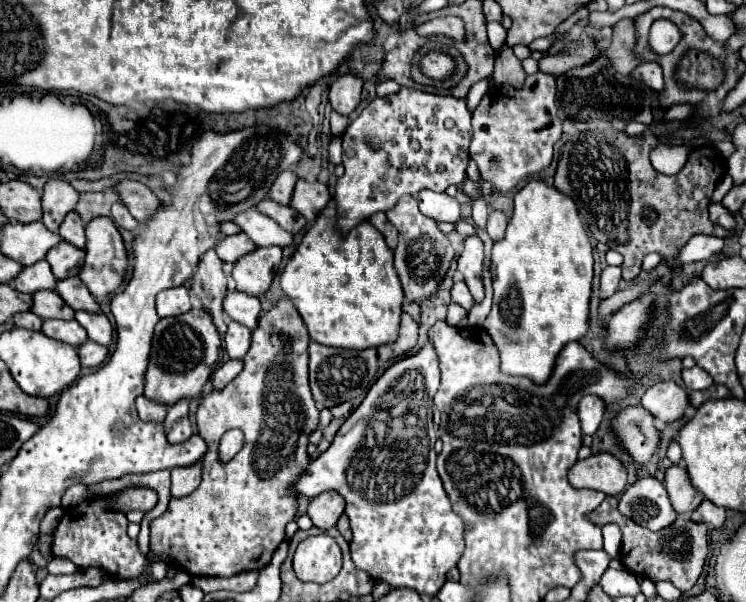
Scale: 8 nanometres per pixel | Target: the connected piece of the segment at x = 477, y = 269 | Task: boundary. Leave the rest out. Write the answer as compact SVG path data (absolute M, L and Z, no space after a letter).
M473 235L465 239L465 249L463 255L459 257L459 271L465 277L465 283L469 291L473 293L475 301L483 299L483 241Z

